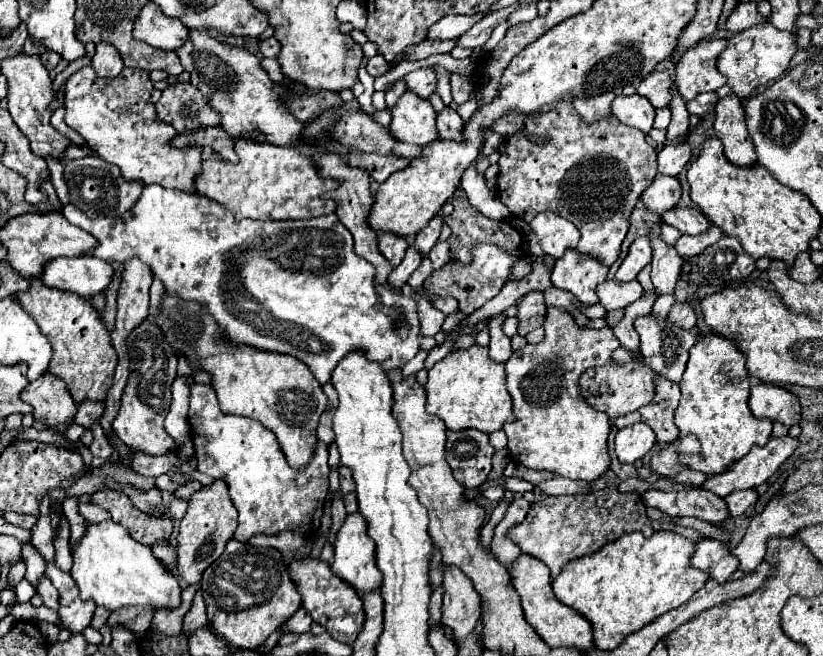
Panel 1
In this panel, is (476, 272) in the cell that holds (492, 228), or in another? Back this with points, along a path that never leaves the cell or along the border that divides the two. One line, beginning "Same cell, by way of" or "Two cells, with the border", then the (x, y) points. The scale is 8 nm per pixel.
Two cells, with the border (452, 260), (471, 264), (473, 262), (473, 249), (479, 243), (496, 245), (501, 248), (501, 251), (505, 251), (505, 253), (512, 256)

